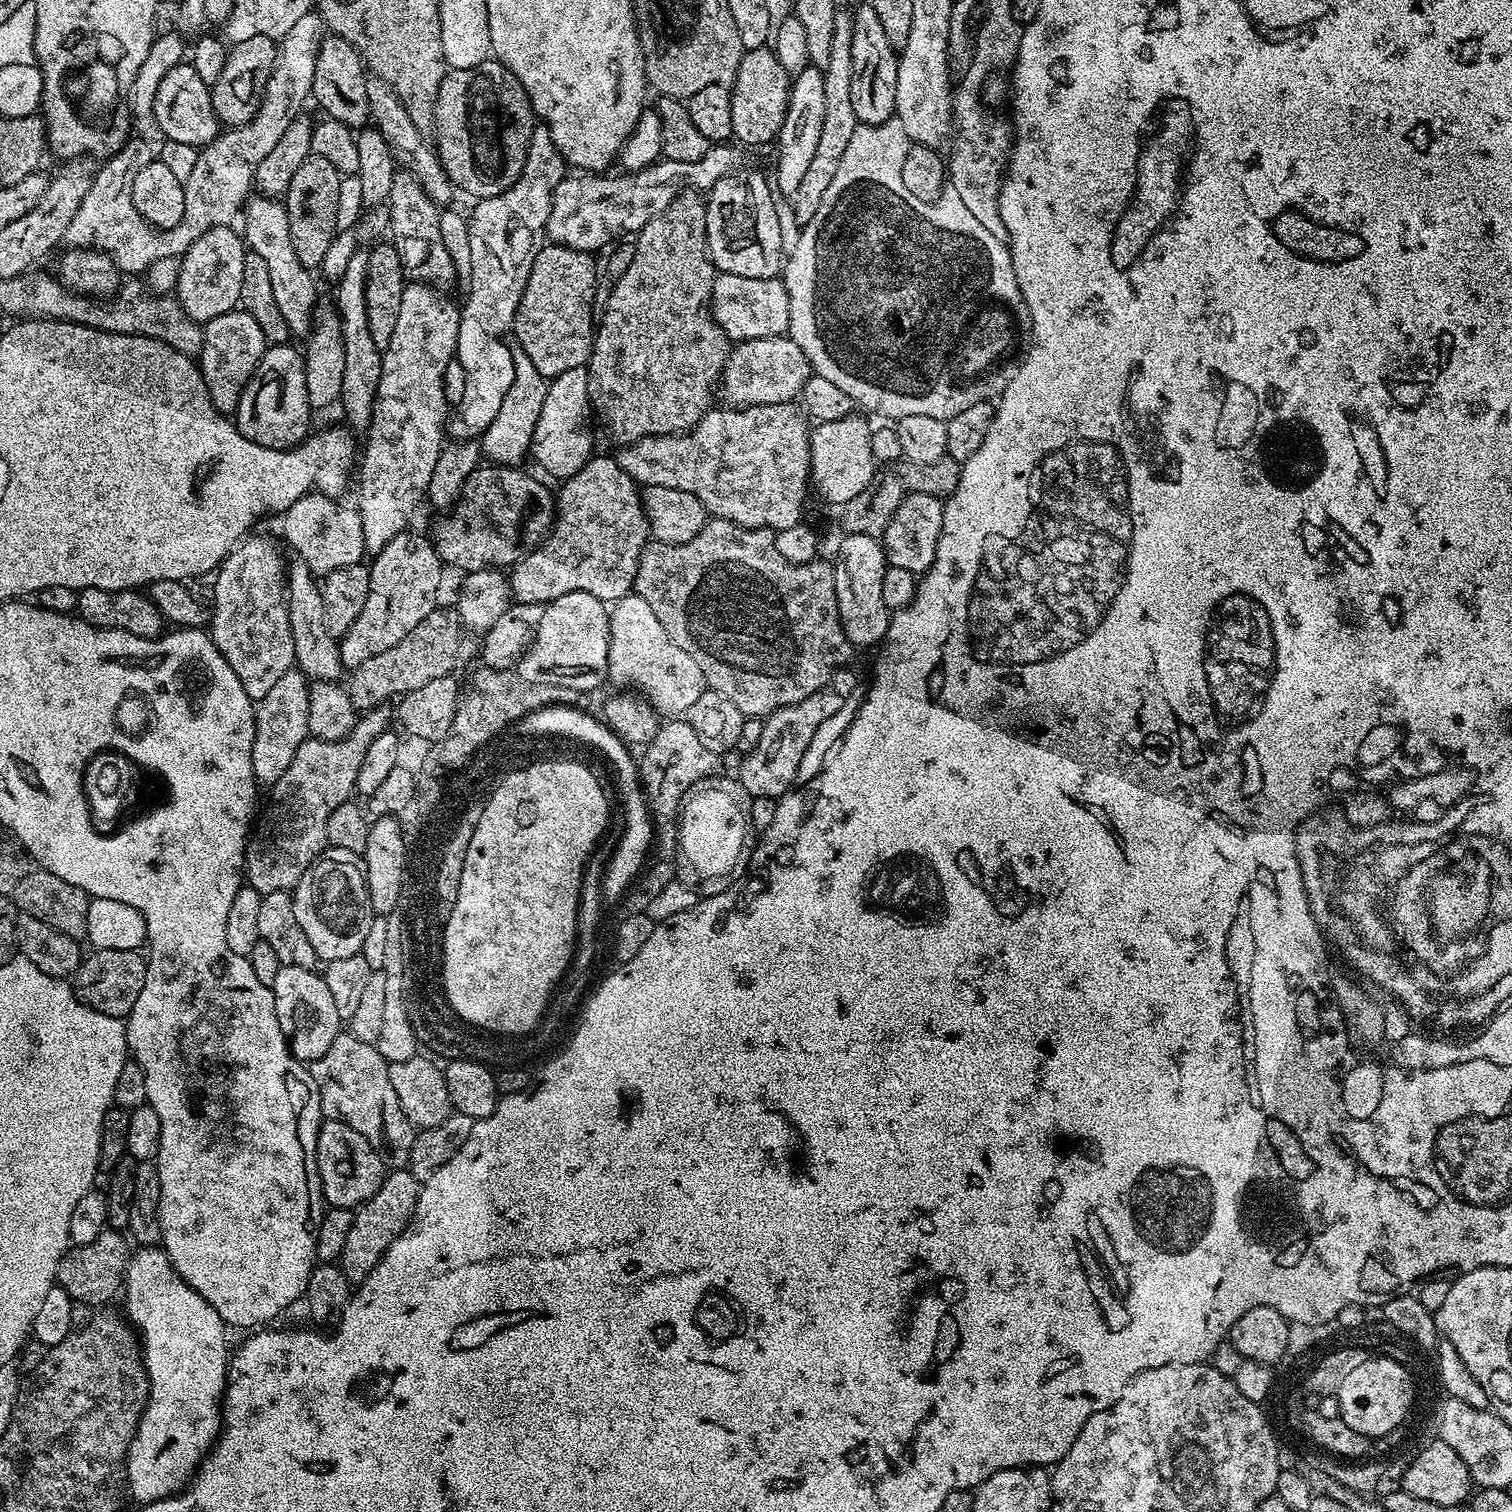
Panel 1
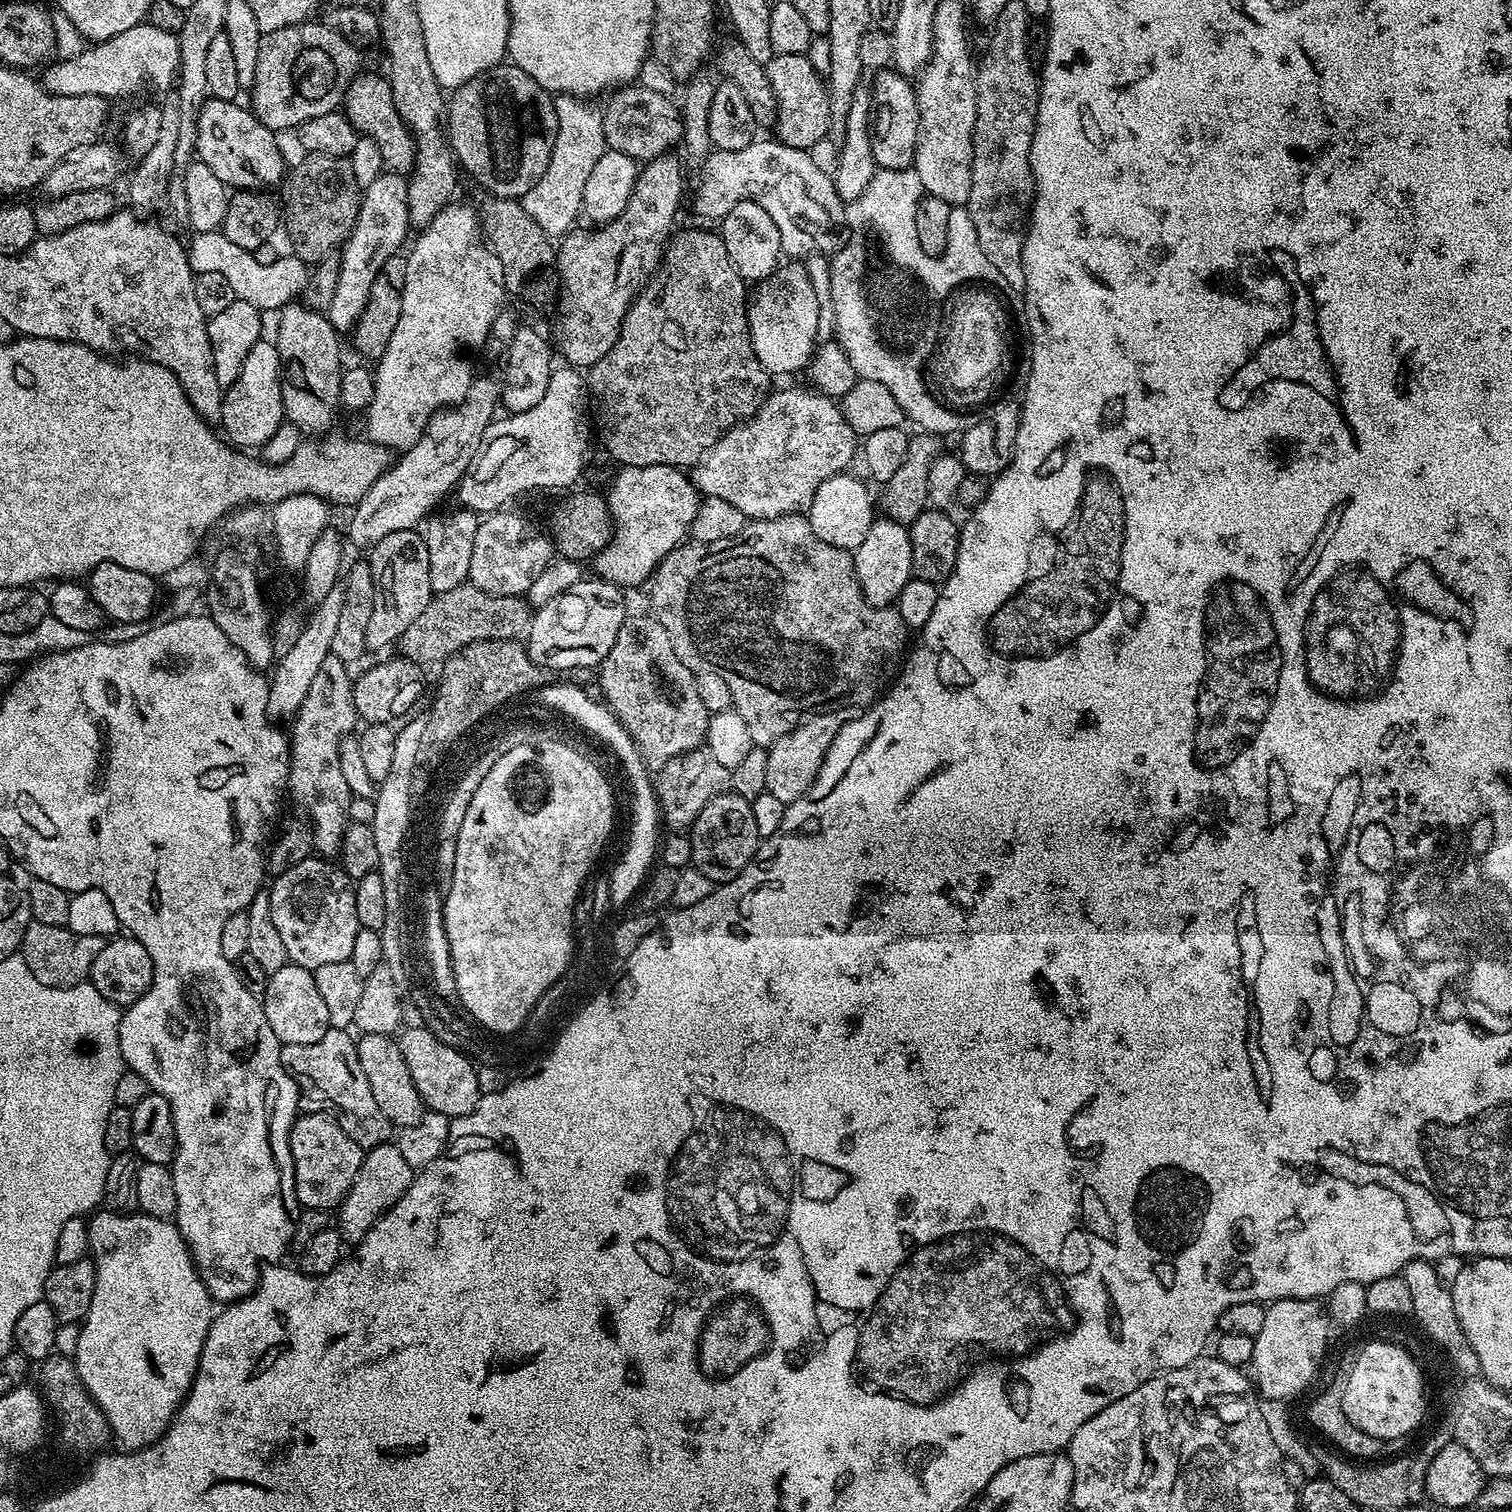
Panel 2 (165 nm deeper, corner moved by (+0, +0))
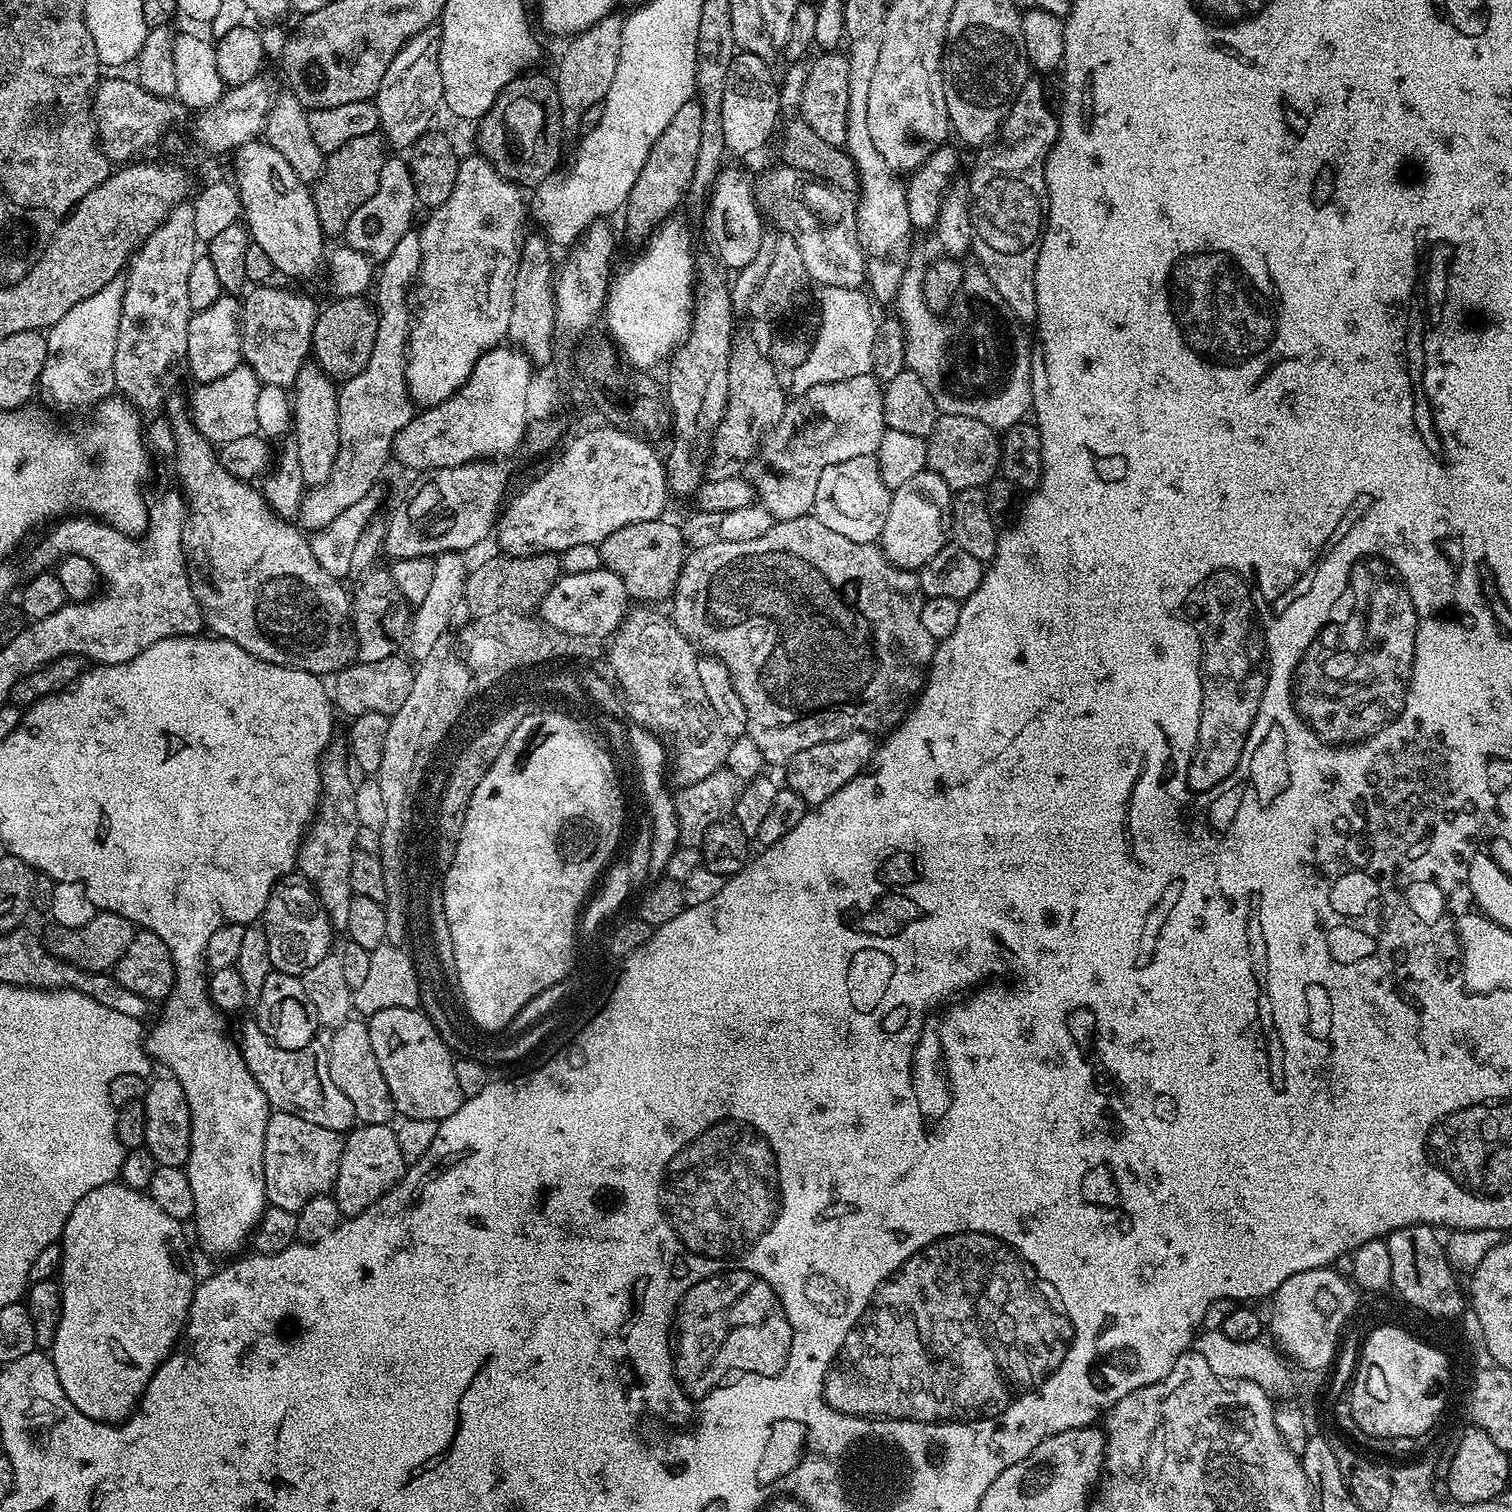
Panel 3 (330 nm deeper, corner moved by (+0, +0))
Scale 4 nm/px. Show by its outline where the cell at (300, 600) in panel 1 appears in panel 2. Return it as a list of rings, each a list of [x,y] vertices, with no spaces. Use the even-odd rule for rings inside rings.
[[[328,656],[326,662],[318,666],[318,674],[314,674],[314,682],[310,682],[310,690],[306,690],[300,711],[291,721],[292,762],[288,771],[287,795],[308,811],[312,819],[312,847],[324,858],[332,858],[339,853],[344,828],[350,823],[348,807],[354,804],[352,791],[350,786],[346,786],[346,778],[342,778],[342,766],[338,762],[338,746],[345,736],[353,735],[352,727],[358,724],[352,689],[354,676],[348,672],[351,672],[349,665],[343,660]]]

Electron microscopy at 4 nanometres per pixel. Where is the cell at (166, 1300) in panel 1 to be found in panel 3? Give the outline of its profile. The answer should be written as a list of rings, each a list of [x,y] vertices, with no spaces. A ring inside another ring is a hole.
[[[113,1182],[107,1184],[106,1186],[98,1186],[94,1190],[90,1190],[90,1194],[86,1194],[86,1198],[82,1198],[78,1202],[78,1206],[74,1206],[74,1210],[70,1210],[70,1218],[66,1222],[64,1227],[64,1235],[59,1241],[60,1246],[60,1267],[58,1269],[58,1283],[60,1286],[60,1321],[58,1322],[58,1332],[54,1334],[54,1342],[50,1349],[50,1355],[52,1361],[54,1362],[54,1370],[58,1370],[58,1382],[62,1386],[62,1390],[66,1390],[66,1398],[70,1398],[70,1402],[74,1402],[74,1406],[78,1406],[78,1410],[82,1414],[89,1416],[91,1420],[102,1420],[105,1422],[123,1422],[132,1415],[133,1412],[137,1411],[138,1405],[140,1403],[141,1396],[144,1395],[144,1391],[148,1388],[148,1383],[150,1378],[158,1370],[158,1366],[163,1362],[167,1356],[171,1356],[174,1349],[177,1347],[178,1341],[176,1339],[181,1339],[182,1333],[185,1331],[186,1325],[188,1323],[188,1311],[192,1305],[192,1294],[194,1291],[194,1279],[188,1273],[188,1264],[184,1261],[184,1228],[185,1225],[179,1220],[170,1218],[170,1214],[166,1214],[166,1210],[162,1210],[162,1206],[158,1206],[158,1202],[154,1202],[151,1196],[147,1192],[139,1192],[133,1188],[127,1188],[124,1184],[119,1182]]]

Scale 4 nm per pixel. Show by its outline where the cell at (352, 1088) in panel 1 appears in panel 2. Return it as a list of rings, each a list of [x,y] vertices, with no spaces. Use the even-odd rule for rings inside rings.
[[[329,1027],[328,1032],[313,1044],[285,1044],[280,1050],[280,1065],[296,1077],[301,1093],[306,1094],[307,1103],[308,1100],[312,1103],[309,1105],[331,1112],[340,1121],[342,1130],[346,1130],[360,1148],[367,1150],[389,1139],[390,1125],[386,1114],[378,1110],[378,1102],[374,1102],[366,1074],[362,1074],[352,1034],[342,1028]]]

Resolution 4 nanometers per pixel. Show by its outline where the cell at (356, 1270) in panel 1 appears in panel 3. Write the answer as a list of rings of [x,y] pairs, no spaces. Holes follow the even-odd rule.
[[[360,1124],[353,1127],[343,1137],[343,1141],[342,1162],[338,1166],[334,1198],[338,1202],[341,1217],[347,1218],[365,1212],[398,1184],[405,1174],[406,1161],[402,1158],[402,1150],[398,1150],[395,1131],[386,1124]]]

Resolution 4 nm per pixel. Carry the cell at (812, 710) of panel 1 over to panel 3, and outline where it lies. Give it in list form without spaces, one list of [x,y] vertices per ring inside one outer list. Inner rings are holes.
[[[851,732],[840,740],[834,742],[818,742],[818,746],[809,746],[807,750],[801,750],[794,754],[786,765],[788,780],[786,787],[794,790],[803,798],[805,805],[815,806],[826,802],[842,786],[846,786],[857,774],[867,769],[872,755],[876,753],[878,744],[871,732]]]

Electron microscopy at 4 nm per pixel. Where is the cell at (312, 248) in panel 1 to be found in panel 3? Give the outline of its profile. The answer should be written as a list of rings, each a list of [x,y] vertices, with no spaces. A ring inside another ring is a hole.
[[[379,131],[362,134],[362,138],[353,138],[346,146],[338,146],[338,150],[327,153],[324,173],[314,184],[318,222],[325,237],[343,237],[350,218],[354,218],[354,210],[378,190],[378,174],[382,174],[385,159],[386,141]]]

